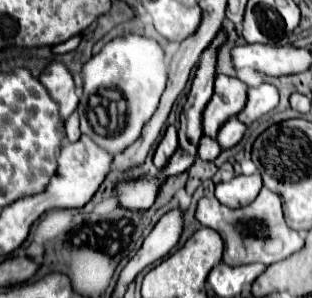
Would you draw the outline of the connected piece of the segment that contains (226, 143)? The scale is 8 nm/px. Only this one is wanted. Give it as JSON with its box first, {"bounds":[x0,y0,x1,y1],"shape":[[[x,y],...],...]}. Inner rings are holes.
{"bounds":[217,116,247,150],"shape":[[[235,116],[229,118],[229,120],[223,124],[223,128],[219,130],[219,136],[217,136],[219,146],[221,146],[223,150],[233,148],[233,146],[243,138],[245,130],[247,130],[247,126],[245,126],[241,120],[237,120]]]}

